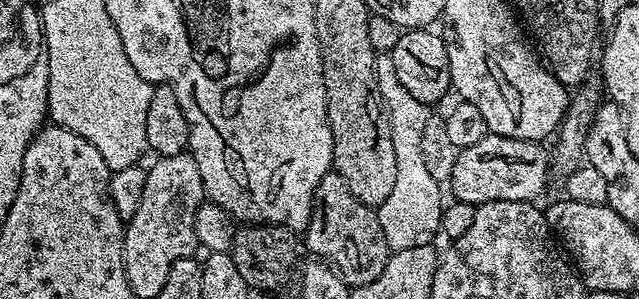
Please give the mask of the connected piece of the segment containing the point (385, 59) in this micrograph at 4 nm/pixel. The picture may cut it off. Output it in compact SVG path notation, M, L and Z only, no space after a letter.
M380 53L375 56L376 79L381 96L389 109L392 125L392 143L396 154L396 185L392 187L387 201L376 209L385 240L392 251L410 249L431 244L434 235L441 230L442 199L441 184L426 170L422 149L422 133L430 116L429 108L417 101L407 89L402 86L396 74L396 68L391 54Z

